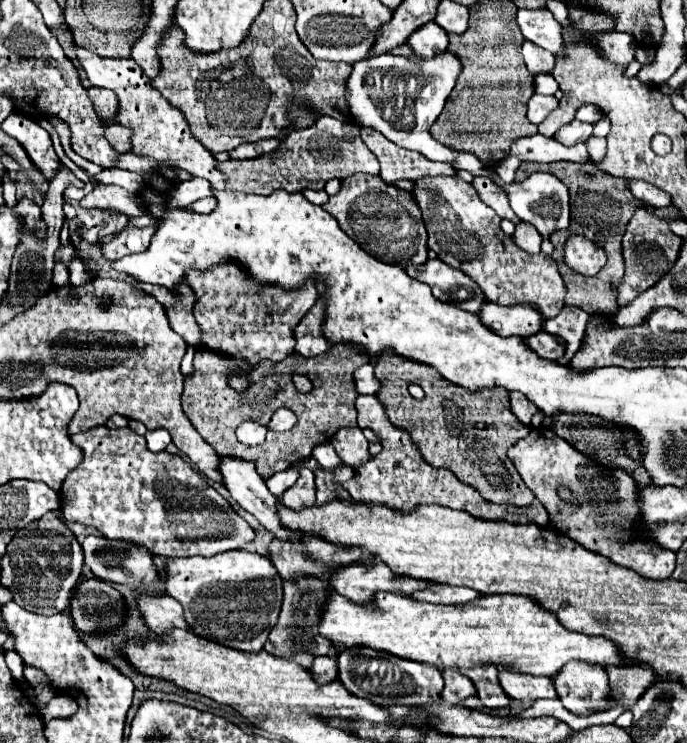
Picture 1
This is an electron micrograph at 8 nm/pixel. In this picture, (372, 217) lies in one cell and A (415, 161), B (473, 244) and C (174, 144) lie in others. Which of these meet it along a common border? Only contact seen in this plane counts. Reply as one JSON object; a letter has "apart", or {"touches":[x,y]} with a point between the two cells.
{"A":{"touches":[384,179]},"B":{"touches":[421,217]},"C":{"touches":[361,172]}}

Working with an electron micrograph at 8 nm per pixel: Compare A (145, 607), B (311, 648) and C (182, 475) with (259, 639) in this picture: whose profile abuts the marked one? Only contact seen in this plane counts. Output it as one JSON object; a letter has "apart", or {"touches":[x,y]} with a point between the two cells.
{"A":{"touches":[180,604]},"B":{"touches":[266,641]},"C":{"touches":[206,555]}}

